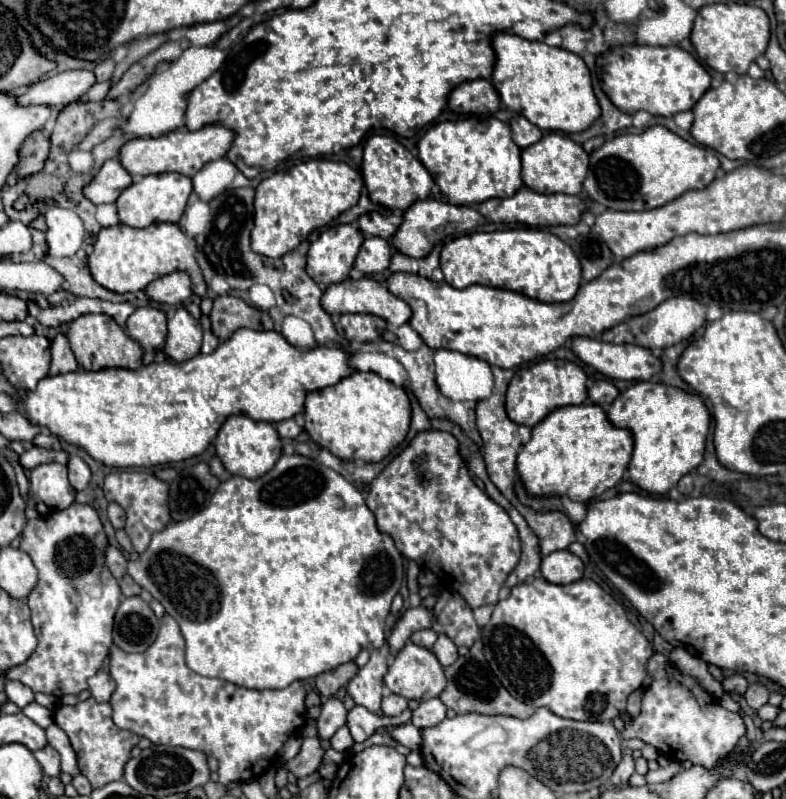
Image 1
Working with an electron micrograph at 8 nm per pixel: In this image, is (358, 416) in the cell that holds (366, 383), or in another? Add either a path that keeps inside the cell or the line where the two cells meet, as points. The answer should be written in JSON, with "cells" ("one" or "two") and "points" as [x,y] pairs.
{"cells":"one","points":[[359,403],[353,414]]}

